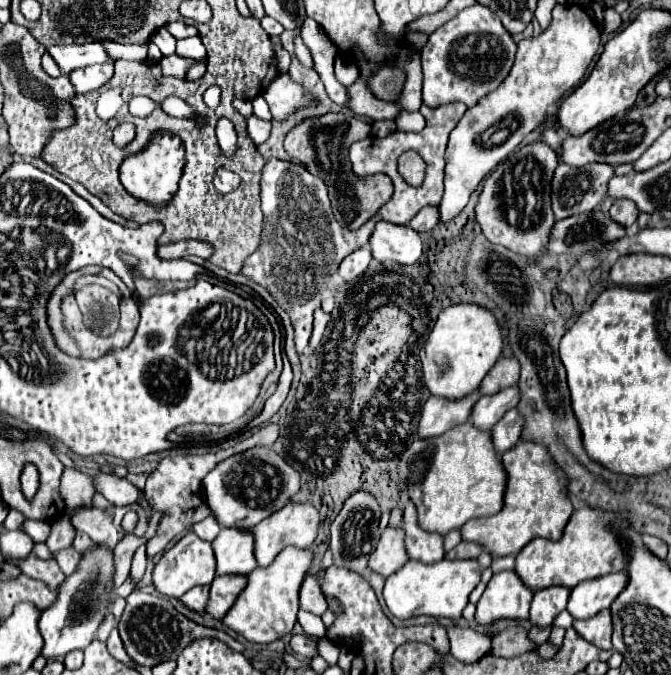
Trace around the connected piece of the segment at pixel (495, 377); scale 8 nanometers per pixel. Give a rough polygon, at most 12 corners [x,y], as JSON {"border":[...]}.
{"border":[[501,358],[483,378],[479,392],[497,394],[515,386],[519,362]]}

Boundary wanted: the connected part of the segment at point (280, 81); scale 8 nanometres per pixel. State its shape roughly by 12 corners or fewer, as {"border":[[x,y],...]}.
{"border":[[287,74],[263,92],[273,118],[313,105]]}

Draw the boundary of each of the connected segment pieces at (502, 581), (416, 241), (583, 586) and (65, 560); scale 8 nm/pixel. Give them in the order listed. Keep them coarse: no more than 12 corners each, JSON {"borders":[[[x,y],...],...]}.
{"borders":[[[495,574],[475,622],[527,620],[533,592],[513,574]],[[379,222],[369,238],[375,260],[413,264],[423,252],[409,226]],[[625,572],[579,582],[567,612],[587,620],[609,608],[627,584]],[[75,548],[55,552],[65,575],[76,571],[81,554]]]}

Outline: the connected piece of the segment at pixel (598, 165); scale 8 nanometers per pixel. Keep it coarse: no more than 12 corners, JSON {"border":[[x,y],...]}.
{"border":[[559,164],[551,184],[555,218],[603,202],[615,166]]}

